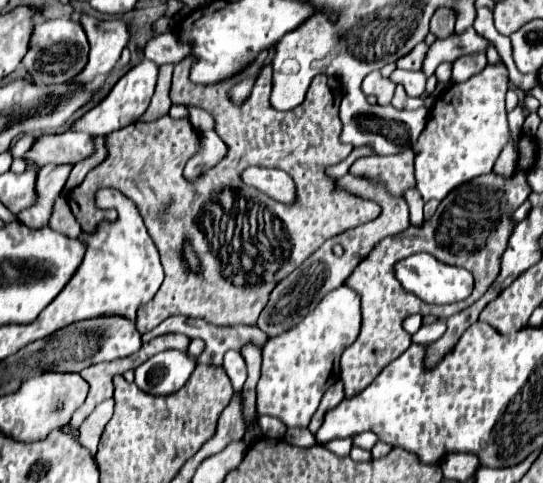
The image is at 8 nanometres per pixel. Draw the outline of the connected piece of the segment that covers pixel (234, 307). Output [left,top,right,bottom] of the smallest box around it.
[68,51,380,333]

